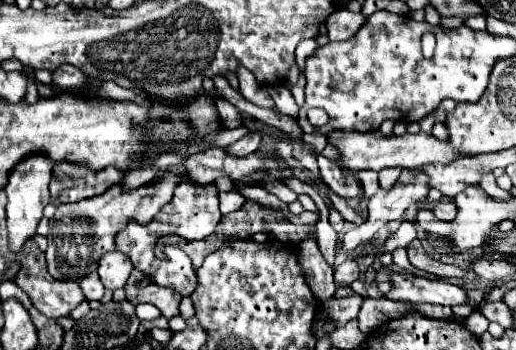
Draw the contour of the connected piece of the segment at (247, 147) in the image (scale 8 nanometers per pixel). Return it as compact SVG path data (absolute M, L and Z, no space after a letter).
M252 129L246 137L242 137L240 141L236 141L236 143L232 143L232 145L228 145L228 147L226 147L226 153L232 155L232 157L244 157L244 155L250 155L250 153L258 151L260 139L262 139L262 131Z

